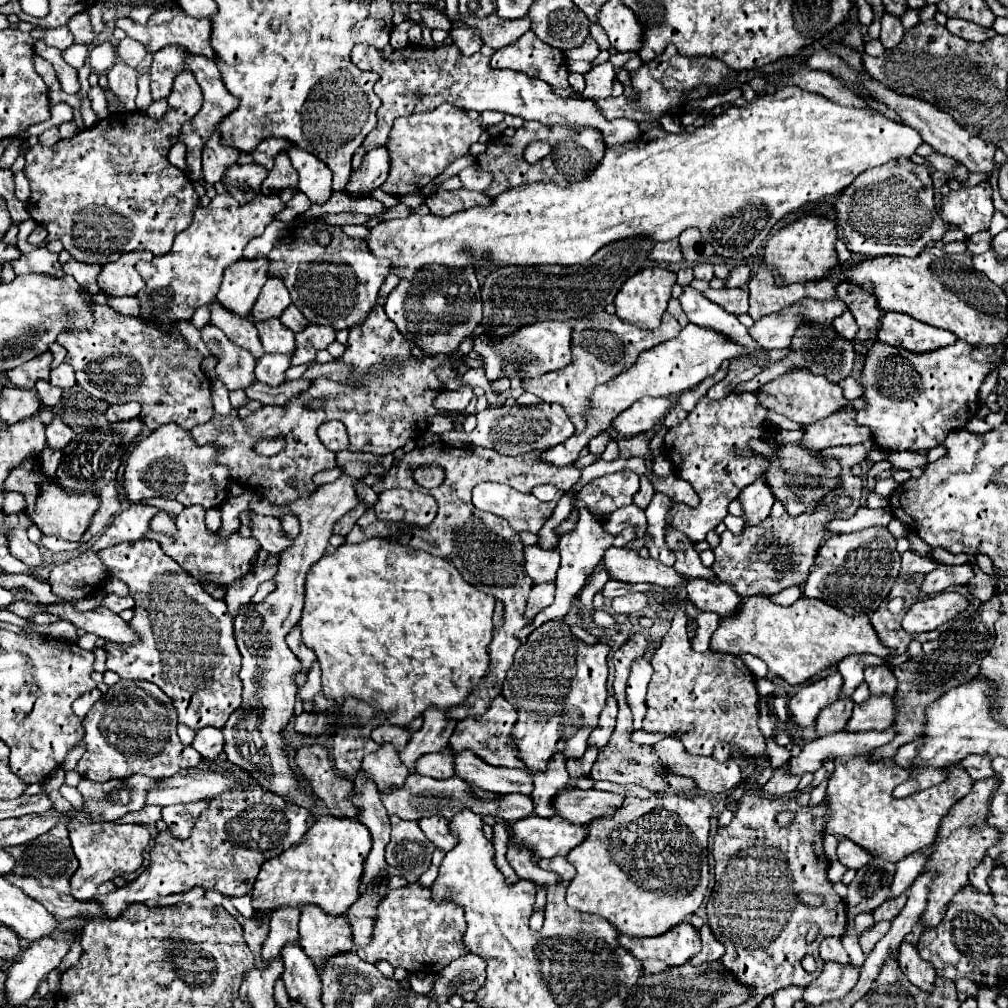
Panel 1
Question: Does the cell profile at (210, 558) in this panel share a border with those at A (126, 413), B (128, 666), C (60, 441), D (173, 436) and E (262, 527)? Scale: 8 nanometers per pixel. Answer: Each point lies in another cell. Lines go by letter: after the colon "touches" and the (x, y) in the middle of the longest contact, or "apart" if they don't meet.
A: apart
B: touches (172, 558)
C: apart
D: touches (196, 504)
E: touches (256, 541)

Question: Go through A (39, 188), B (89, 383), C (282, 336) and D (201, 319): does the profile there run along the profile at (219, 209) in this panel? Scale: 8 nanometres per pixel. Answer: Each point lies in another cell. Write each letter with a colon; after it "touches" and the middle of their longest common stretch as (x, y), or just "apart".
A: touches (178, 233)
B: touches (156, 325)
C: apart
D: touches (197, 309)

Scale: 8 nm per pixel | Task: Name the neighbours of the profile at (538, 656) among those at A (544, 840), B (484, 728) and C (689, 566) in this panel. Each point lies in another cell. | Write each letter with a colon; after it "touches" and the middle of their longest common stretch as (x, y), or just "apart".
A: apart
B: touches (512, 728)
C: apart

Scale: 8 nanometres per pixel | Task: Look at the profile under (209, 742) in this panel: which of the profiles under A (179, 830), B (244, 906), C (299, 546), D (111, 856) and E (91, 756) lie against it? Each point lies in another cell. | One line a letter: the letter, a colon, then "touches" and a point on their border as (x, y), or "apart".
A: apart
B: apart
C: touches (223, 738)
D: apart
E: touches (197, 751)

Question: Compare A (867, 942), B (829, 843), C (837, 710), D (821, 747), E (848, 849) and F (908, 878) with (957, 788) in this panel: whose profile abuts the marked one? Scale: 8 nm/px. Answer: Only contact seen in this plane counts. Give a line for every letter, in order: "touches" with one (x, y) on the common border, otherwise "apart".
A: apart
B: touches (831, 834)
C: apart
D: touches (849, 757)
E: touches (856, 844)
F: touches (905, 857)

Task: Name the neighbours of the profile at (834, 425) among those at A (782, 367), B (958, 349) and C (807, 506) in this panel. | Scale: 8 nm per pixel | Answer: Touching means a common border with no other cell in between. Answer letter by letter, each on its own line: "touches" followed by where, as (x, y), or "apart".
A: apart
B: touches (863, 424)
C: touches (809, 447)

